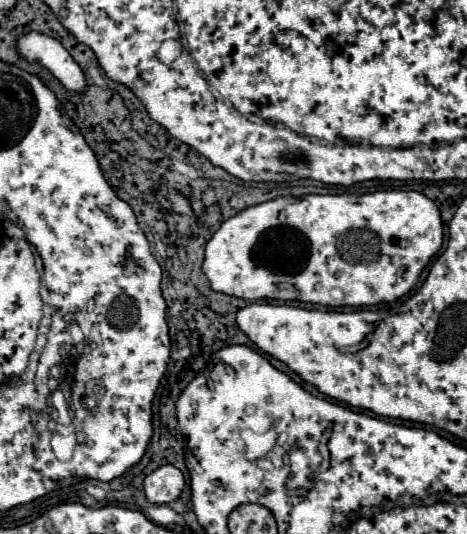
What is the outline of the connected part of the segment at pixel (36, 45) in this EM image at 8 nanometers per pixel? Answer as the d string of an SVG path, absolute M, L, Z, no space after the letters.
M31 32L19 38L19 52L27 60L37 60L45 68L49 68L55 78L73 92L83 92L87 86L85 74L81 66L71 58L71 54L61 46L59 40L43 36L39 32Z

